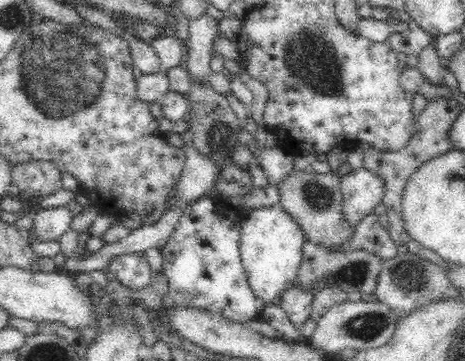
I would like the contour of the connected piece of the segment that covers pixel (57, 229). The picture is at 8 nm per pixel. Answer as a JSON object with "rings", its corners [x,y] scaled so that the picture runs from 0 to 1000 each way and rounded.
{"rings":[[[148,562],[118,576],[69,573],[69,596],[73,632],[62,645],[97,665],[125,665],[140,643],[155,637],[153,620],[161,604]]]}

